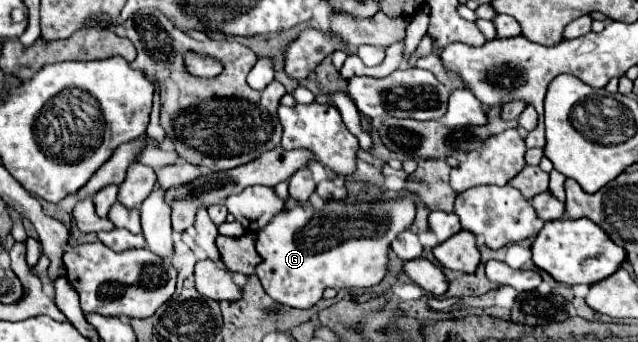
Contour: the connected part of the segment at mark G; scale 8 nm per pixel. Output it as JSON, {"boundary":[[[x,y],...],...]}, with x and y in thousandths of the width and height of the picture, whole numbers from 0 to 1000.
{"boundary":[[[622,582],[603,594],[538,594],[538,588],[516,588],[503,617],[491,605],[444,611],[434,623],[422,658],[403,675],[403,740],[412,763],[403,775],[400,804],[406,810],[412,845],[425,874],[440,892],[484,904],[503,868],[509,839],[553,839],[553,845],[575,845],[594,827],[607,787],[607,728],[613,705],[635,675],[650,640],[650,594],[644,582]]]}

